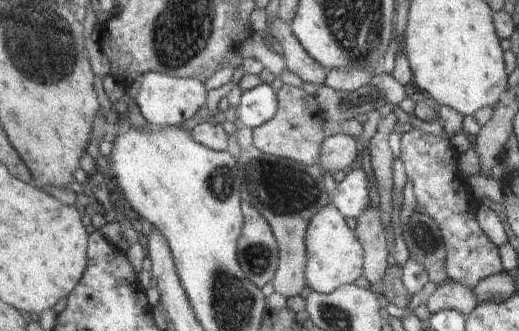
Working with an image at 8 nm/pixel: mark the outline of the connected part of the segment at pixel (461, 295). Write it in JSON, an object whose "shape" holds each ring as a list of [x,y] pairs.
{"shape":[[[454,280],[443,283],[434,293],[423,297],[422,300],[428,308],[428,313],[434,315],[442,310],[456,310],[460,313],[470,313],[478,307],[475,290],[456,283]]]}

